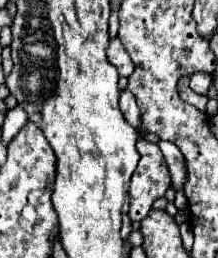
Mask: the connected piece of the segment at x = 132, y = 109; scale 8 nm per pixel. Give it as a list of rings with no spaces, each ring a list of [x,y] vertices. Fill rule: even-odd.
[[[123,90],[123,92],[121,92],[119,108],[121,108],[125,120],[127,120],[133,128],[139,128],[139,124],[141,124],[141,120],[139,120],[139,108],[137,108],[135,96],[133,96],[129,90]]]

